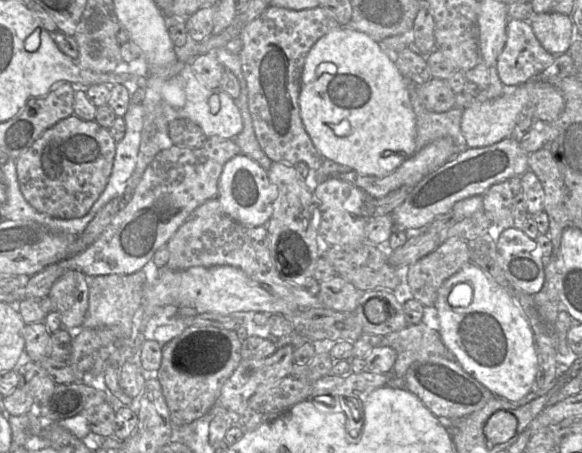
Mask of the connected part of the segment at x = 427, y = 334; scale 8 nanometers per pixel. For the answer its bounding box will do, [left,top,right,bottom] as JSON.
[380,322,453,380]

